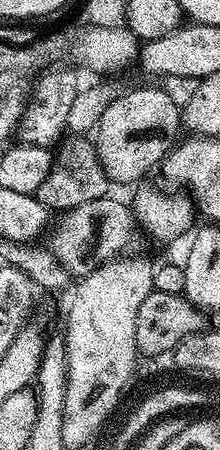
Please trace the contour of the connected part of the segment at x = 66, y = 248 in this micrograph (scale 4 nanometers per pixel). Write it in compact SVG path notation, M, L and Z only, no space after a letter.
M105 197L94 201L87 201L77 208L70 208L55 220L54 230L51 232L51 251L68 271L69 276L79 277L89 275L92 268L99 267L102 263L107 263L110 259L110 251L114 247L120 251L120 245L126 233L126 225L134 225L134 215L129 204L119 203L112 197Z

